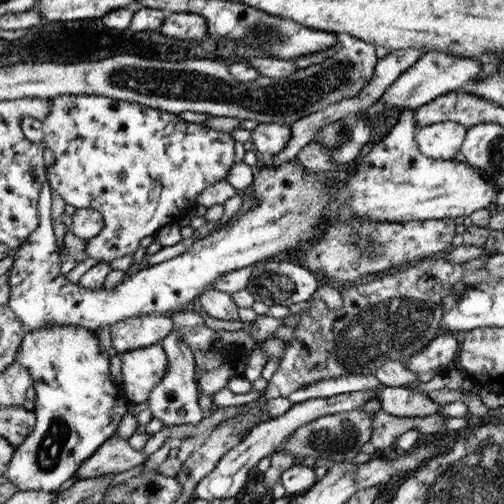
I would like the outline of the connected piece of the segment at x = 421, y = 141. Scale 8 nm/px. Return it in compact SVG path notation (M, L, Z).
M439 122L420 127L413 140L423 156L436 162L451 160L460 149L465 130L455 122Z

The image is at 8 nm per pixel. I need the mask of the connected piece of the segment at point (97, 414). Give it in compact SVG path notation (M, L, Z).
M45 325L24 333L15 358L28 370L34 390L35 417L31 432L14 448L4 476L18 490L57 492L59 485L74 477L81 462L95 453L100 444L115 433L121 416L129 407L122 386L116 386L109 377L109 357L101 350L98 335L73 325Z

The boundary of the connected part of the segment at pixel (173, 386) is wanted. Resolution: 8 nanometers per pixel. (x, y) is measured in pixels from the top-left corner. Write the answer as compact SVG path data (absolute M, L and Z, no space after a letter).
M174 326L160 341L159 344L164 350L168 365L162 380L153 386L149 392L147 406L151 411L152 418L161 420L162 426L179 426L179 424L197 424L202 415L197 405L198 383L193 380L194 356L191 347L180 339L179 329Z

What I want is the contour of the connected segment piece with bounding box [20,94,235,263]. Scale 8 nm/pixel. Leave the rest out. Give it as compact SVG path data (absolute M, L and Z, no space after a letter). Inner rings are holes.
M60 94L55 98L49 99L49 106L50 110L43 121L35 118L21 118L21 133L23 133L23 137L26 140L41 143L54 154L53 162L47 166L45 171L46 180L48 180L51 190L57 193L64 200L65 204L69 204L69 206L73 206L76 209L93 209L102 216L102 229L95 236L84 240L86 258L100 260L101 263L133 253L139 247L139 241L142 238L154 236L156 231L169 226L171 223L178 223L185 215L191 214L196 205L196 196L210 184L223 180L226 172L235 160L234 141L229 134L205 127L203 124L184 122L179 118L178 114L97 94L79 94L77 96L74 94Z

